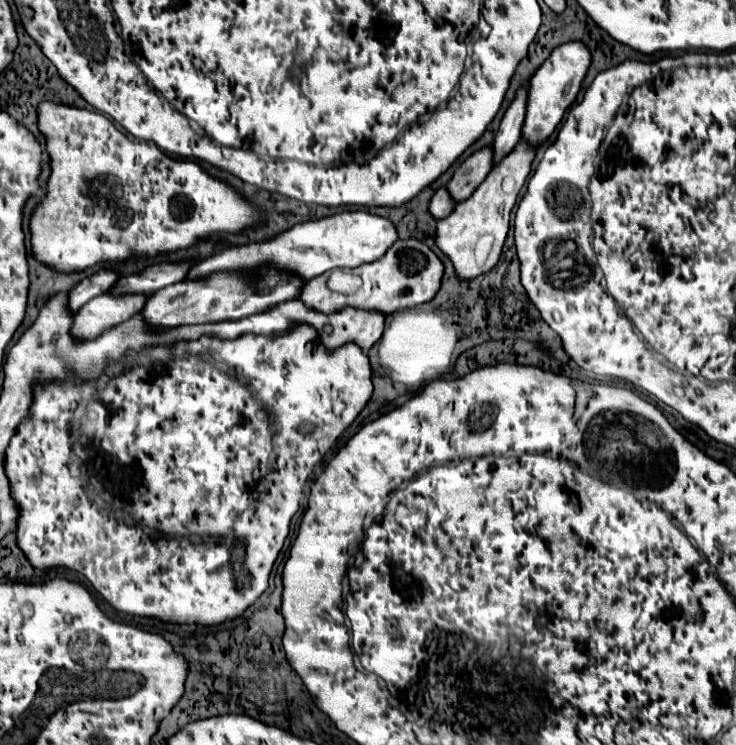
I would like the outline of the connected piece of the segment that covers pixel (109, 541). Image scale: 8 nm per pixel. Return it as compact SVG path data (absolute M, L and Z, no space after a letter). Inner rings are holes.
M295 325L295 327L291 327L291 329L289 329L289 331L287 331L287 333L285 333L285 335L283 335L283 337L277 337L277 339L273 339L273 337L265 337L265 335L241 335L241 337L239 337L239 339L235 339L235 341L225 341L225 343L223 343L223 341L217 341L217 339L211 339L211 337L201 337L201 339L198 339L198 340L193 340L193 341L180 341L180 342L179 342L179 343L176 343L176 344L175 344L175 345L173 345L173 346L168 346L168 345L155 345L155 347L147 347L147 349L143 349L143 351L140 351L140 352L138 352L138 353L137 353L137 352L134 352L134 351L131 351L131 350L129 350L129 351L127 351L127 353L125 353L125 355L124 355L124 356L123 356L123 359L122 359L122 360L121 360L121 361L120 361L120 362L118 362L118 363L114 363L114 362L113 362L113 363L111 363L111 365L110 365L110 366L109 366L109 367L108 367L108 368L107 368L107 369L106 369L106 370L105 370L105 373L103 373L103 375L101 375L101 377L100 377L100 378L99 378L99 379L98 379L98 380L95 380L95 381L89 381L89 382L87 382L87 383L83 383L83 385L81 385L81 387L79 387L79 389L75 389L75 387L73 387L73 385L71 385L71 383L67 383L67 385L65 385L65 387L63 387L63 383L45 383L45 387L43 387L43 385L41 385L41 387L39 387L39 385L37 385L37 387L35 387L35 399L33 399L33 405L31 405L31 417L29 417L29 419L27 419L27 421L25 421L25 423L21 423L21 425L19 425L19 429L17 429L17 435L15 435L15 437L13 437L13 439L11 439L11 443L9 443L9 447L7 447L7 457L5 457L5 471L7 471L7 477L9 477L9 481L11 481L11 487L13 487L13 497L15 497L15 499L17 499L17 501L19 501L19 505L21 505L21 515L19 515L19 519L17 519L17 529L15 529L15 531L17 531L17 543L19 543L19 547L21 547L21 549L23 549L23 553L25 553L25 555L27 555L27 559L29 559L29 563L31 563L31 565L33 565L33 567L35 567L35 569L49 569L49 567L69 567L69 569L75 569L75 571L81 571L81 573L83 573L83 575L85 575L85 577L87 577L87 579L89 579L89 581L91 581L91 585L93 585L93 587L95 587L95 591L97 591L97 593L101 593L101 595L103 595L103 597L105 597L105 599L107 599L107 601L109 601L109 603L111 603L111 605L113 605L113 607L115 607L115 609L117 609L117 611L123 611L123 613L129 613L129 615L139 615L139 617L157 617L157 619L163 619L163 621L171 621L171 623L199 623L199 625L215 625L215 623L223 623L223 621L225 621L225 619L235 619L235 617L239 617L239 615L241 615L241 613L243 613L243 611L245 611L245 609L247 609L247 607L249 607L249 605L251 605L251 603L253 603L253 601L255 601L255 599L257 599L257 597L259 597L259 595L261 595L261 593L263 593L263 591L265 591L265 589L267 589L267 585L269 585L269 573L271 573L271 567L273 567L273 563L275 563L275 559L277 559L277 555L279 555L279 551L281 551L281 547L283 547L283 541L285 541L285 537L287 537L287 533L289 533L289 521L291 521L291 517L293 517L293 515L295 515L295 511L297 511L297 509L299 509L299 507L297 507L297 499L299 499L299 495L301 495L301 489L303 489L303 485L305 485L305 479L307 479L307 475L309 475L309 473L311 473L311 469L313 469L313 467L315 467L315 465L317 465L317 461L321 461L321 457L323 457L323 455L325 455L325 453L327 453L327 449L329 449L329 445L333 445L333 443L335 443L335 439L337 439L337 437L339 437L339 435L341 435L341 431L345 431L345 429L347 429L347 427L349 427L349 425L351 425L351 423L353 423L353 419L355 419L355 417L357 417L357 415L359 415L359 411L361 411L361 409L363 409L363 407L365 407L365 403L367 403L367 401L369 401L369 397L371 397L371 393L373 393L373 385L371 385L371 365L369 365L369 357L367 357L367 353L365 353L365 351L361 351L361 349L359 349L359 347L357 347L357 345L353 345L353 343L347 343L347 345L345 345L345 347L339 347L339 349L335 349L335 351L331 351L331 353L329 353L329 351L327 351L327 349L325 349L325 347L323 347L323 345L321 345L321 341L319 341L319 337L317 337L317 331L315 331L315 329L313 329L313 327L309 327L309 325ZM219 363L223 363L223 365L229 365L229 367L231 367L231 369L233 369L233 371L235 371L235 375L231 375L231 373L229 373L229 371L227 371L227 369L223 369L223 367L221 367L221 365L219 365ZM107 373L114 373L114 376L117 376L117 375L118 375L118 374L119 374L119 373L121 373L121 375L119 375L119 377L115 377L115 379L109 379L109 378L108 378L108 377L107 377ZM329 423L335 423L335 427L333 427L333 429L329 429ZM241 515L245 515L245 527L247 527L247 531L245 531L245 533L243 533L243 535L241 535L241 537L235 537L235 539L234 539L234 532L232 532L232 533L231 533L231 531L233 531L233 525L235 525L235 521L237 521L237 517L241 517ZM143 529L149 529L149 533L151 533L151 535L153 535L153 533L157 533L157 537L151 537L151 535L149 535L149 536L148 536L148 537L147 537L147 536L146 536L146 533L145 533L145 532L144 532L144 531L143 531ZM183 537L189 537L189 539L191 539L191 541L193 541L193 543L197 543L197 541L201 541L201 543L207 543L207 539L213 539L213 541L215 541L215 543L217 543L217 545L219 545L219 549L181 549L181 539L183 539Z

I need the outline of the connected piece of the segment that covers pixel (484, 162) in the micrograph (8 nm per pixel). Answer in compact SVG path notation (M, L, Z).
M485 147L477 153L473 153L471 157L467 157L459 165L459 169L451 177L451 181L447 183L447 191L453 197L453 201L461 203L461 201L469 199L473 195L473 191L483 183L483 179L491 171L491 167L493 167L491 147Z

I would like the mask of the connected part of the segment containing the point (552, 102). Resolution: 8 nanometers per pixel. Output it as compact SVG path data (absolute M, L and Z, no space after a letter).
M565 43L559 45L551 57L535 71L535 75L529 79L527 87L527 111L525 111L525 123L521 127L521 139L529 147L539 147L561 123L567 107L575 101L581 81L589 69L591 55L587 53L587 47L583 43Z

